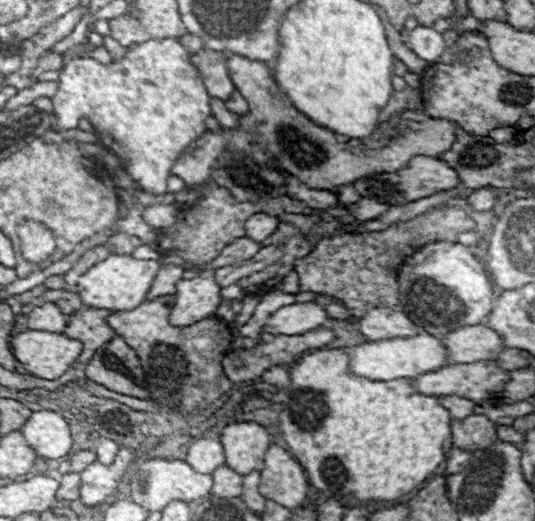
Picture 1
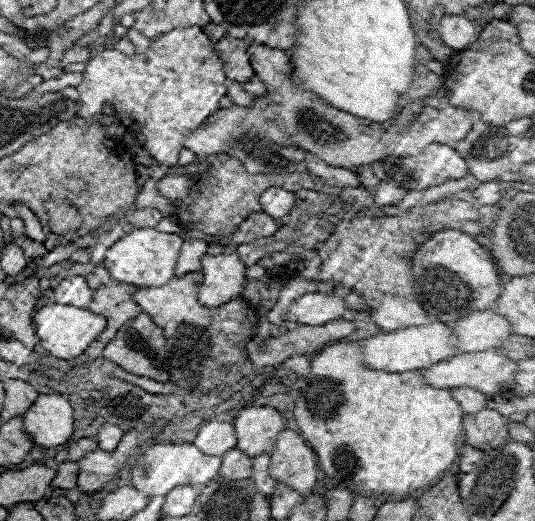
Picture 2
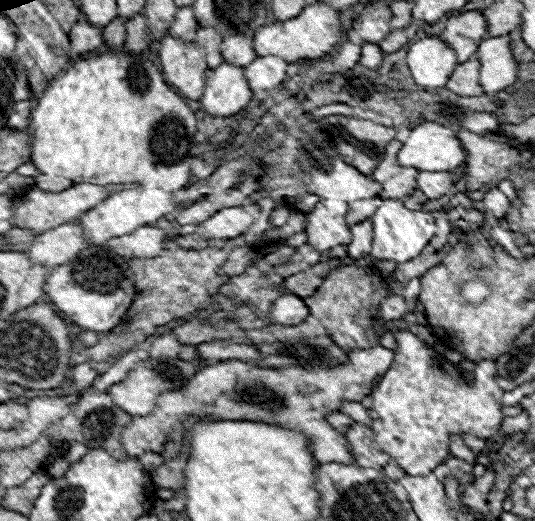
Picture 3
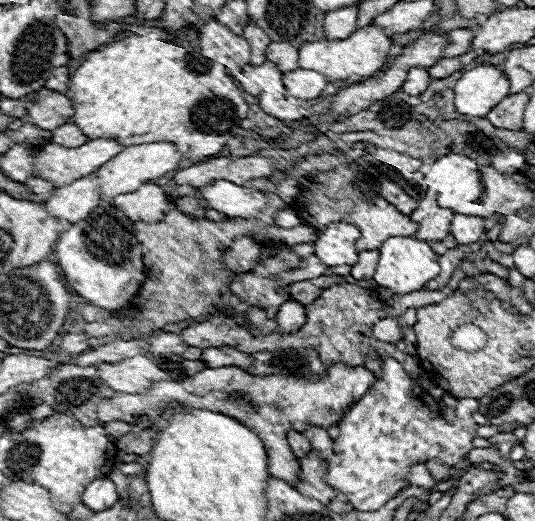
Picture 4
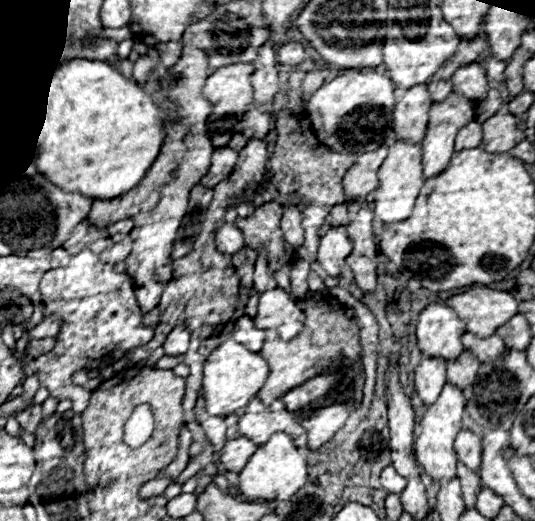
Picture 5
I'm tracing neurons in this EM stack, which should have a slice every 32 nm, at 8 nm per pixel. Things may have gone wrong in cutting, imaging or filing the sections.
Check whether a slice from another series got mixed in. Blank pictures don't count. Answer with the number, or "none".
none

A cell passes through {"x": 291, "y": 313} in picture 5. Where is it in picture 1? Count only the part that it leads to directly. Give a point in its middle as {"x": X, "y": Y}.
{"x": 197, "y": 299}

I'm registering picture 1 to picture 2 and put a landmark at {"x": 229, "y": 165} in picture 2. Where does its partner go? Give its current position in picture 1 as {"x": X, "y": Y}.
{"x": 218, "y": 194}

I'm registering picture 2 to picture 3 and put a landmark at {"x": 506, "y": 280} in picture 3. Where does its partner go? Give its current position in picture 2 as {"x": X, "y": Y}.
{"x": 40, "y": 188}

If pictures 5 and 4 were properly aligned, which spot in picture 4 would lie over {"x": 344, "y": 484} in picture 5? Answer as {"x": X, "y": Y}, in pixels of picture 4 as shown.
{"x": 442, "y": 122}

